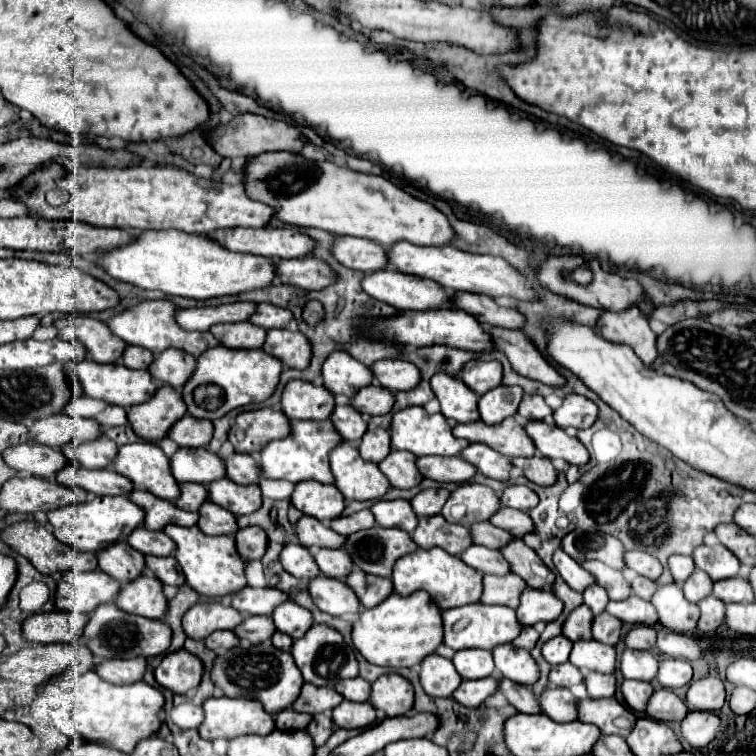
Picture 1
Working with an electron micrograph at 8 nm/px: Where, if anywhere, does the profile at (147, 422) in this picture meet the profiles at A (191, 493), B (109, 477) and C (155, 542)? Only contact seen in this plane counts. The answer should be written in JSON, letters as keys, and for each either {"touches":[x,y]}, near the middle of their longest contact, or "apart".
{"A":"apart","B":"apart","C":"apart"}

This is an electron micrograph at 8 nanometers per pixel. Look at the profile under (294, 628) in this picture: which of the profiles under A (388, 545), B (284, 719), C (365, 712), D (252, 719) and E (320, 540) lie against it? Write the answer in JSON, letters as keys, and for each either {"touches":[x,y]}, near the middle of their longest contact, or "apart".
{"A":"apart","B":"apart","C":"apart","D":"apart","E":"apart"}

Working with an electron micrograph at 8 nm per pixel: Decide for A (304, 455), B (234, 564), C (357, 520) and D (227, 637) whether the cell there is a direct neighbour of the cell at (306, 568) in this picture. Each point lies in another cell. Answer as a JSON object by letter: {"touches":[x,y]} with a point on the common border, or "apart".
{"A":"apart","B":"apart","C":"apart","D":"apart"}

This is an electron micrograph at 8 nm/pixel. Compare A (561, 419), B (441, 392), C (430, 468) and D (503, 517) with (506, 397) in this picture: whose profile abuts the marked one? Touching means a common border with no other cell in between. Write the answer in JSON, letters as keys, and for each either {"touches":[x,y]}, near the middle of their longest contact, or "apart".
{"A":"apart","B":{"touches":[477,408]},"C":"apart","D":"apart"}

